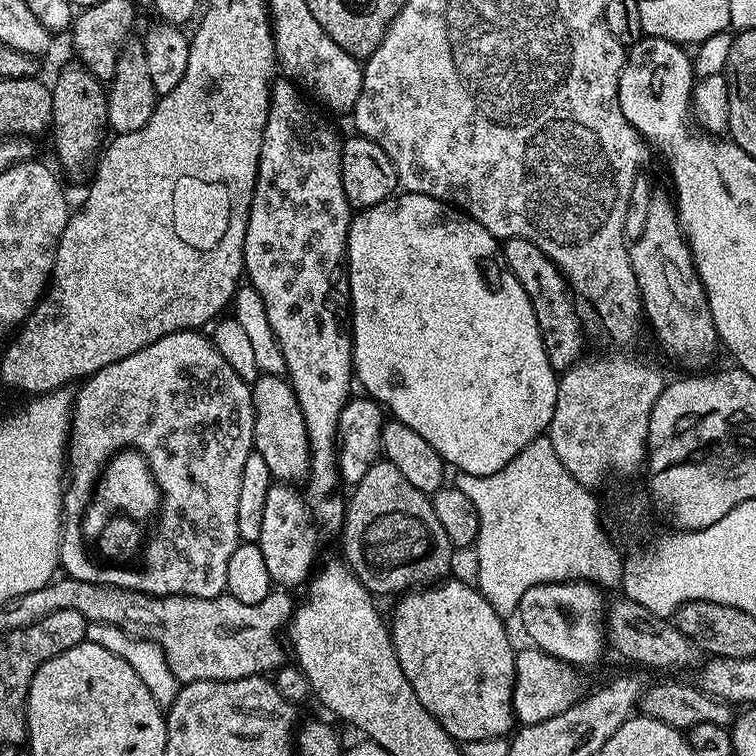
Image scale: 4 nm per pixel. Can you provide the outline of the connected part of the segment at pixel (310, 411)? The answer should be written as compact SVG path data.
M273 79L244 243L244 276L247 283L261 295L270 328L285 359L286 379L296 392L298 406L302 406L302 418L306 420L308 435L308 504L292 489L295 487L274 486L266 494L266 507L262 509L262 534L258 541L262 558L266 558L266 570L270 570L273 585L284 590L293 590L300 583L301 587L317 567L316 528L312 525L312 516L328 528L339 529L344 522L346 507L345 497L336 493L342 488L340 469L336 466L336 423L348 404L348 391L352 384L354 388L350 327L352 295L348 289L346 263L348 228L354 212L342 190L341 137L336 137L335 130L319 114L306 99L305 93L291 80Z

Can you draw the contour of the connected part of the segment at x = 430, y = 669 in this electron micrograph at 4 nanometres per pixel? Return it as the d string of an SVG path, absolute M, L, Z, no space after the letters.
M445 579L435 586L424 586L419 590L409 590L395 601L396 609L390 616L390 631L392 634L392 644L396 647L396 657L400 663L400 668L406 674L410 686L414 690L416 697L426 706L426 710L433 716L450 735L453 740L463 742L466 740L485 740L495 736L507 737L513 731L514 717L512 710L512 684L515 682L515 658L510 642L506 638L504 622L500 615L486 602L486 598L471 583L463 584L460 580Z

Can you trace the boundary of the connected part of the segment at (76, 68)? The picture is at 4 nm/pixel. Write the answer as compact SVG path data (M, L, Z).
M76 64L64 67L50 86L54 150L63 170L61 173L72 180L80 180L89 173L108 117L107 93L103 83L90 74L85 66Z

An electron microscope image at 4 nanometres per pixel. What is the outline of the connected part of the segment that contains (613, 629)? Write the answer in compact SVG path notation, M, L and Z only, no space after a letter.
M619 598L607 605L606 608L606 640L612 648L624 660L633 660L636 664L645 664L648 668L688 668L695 662L698 657L697 649L692 647L691 642L682 635L663 616L655 616L650 610L646 610L644 606L638 606L638 602L627 598Z

